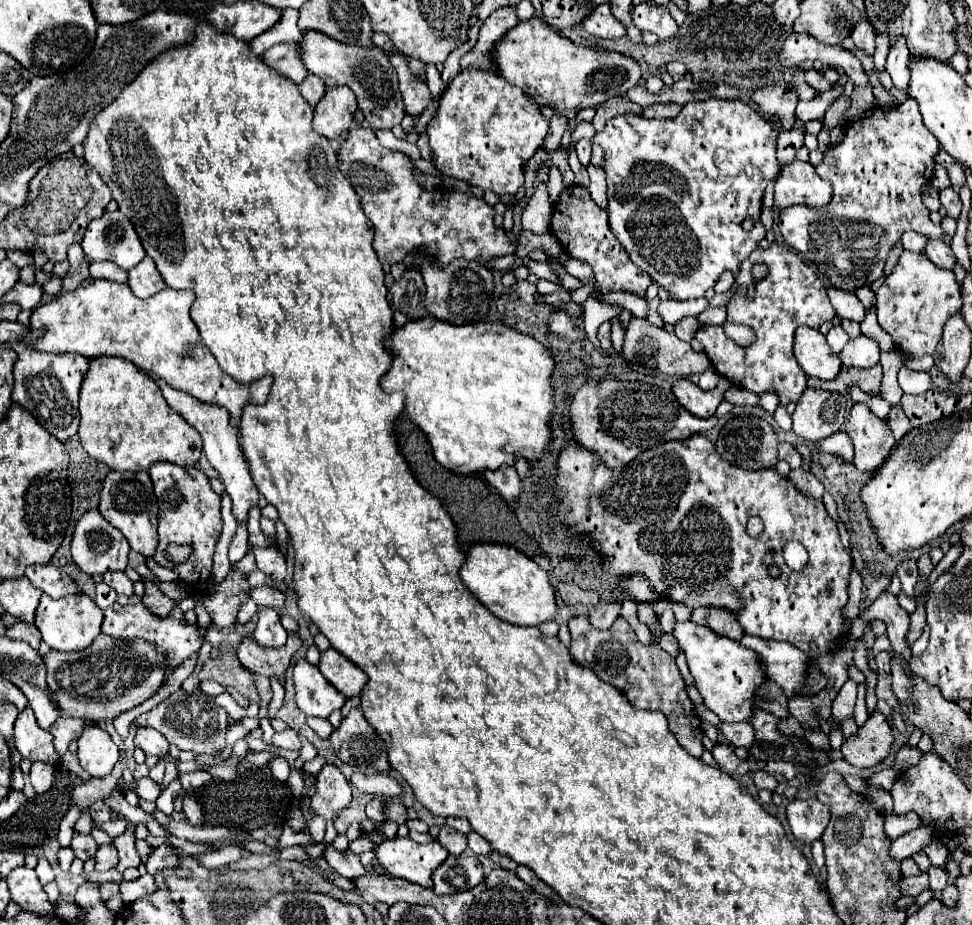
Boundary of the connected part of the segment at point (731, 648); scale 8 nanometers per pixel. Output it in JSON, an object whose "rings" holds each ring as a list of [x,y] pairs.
{"rings":[[[690,621],[676,623],[674,637],[688,657],[688,667],[704,699],[704,705],[712,709],[720,721],[748,721],[754,709],[754,687],[766,681],[764,665],[756,659],[756,655],[752,655],[752,651],[746,647],[740,647],[740,643],[732,639],[718,639],[712,635],[712,631],[708,631],[708,627],[700,627]]]}

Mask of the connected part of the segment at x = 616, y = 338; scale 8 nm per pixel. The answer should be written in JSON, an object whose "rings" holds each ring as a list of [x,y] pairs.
{"rings":[[[613,322],[611,327],[611,341],[616,354],[622,351],[626,330],[620,325],[619,322]]]}

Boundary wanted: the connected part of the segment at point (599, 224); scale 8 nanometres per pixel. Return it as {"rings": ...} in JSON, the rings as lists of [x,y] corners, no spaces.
{"rings":[[[572,185],[568,189],[564,189],[564,193],[560,195],[560,201],[554,207],[552,213],[552,225],[550,225],[550,233],[556,235],[556,239],[560,241],[560,245],[564,249],[568,249],[570,257],[582,259],[586,263],[592,265],[596,283],[600,289],[604,291],[630,291],[636,293],[640,297],[646,295],[648,285],[652,283],[650,275],[640,271],[630,259],[628,253],[624,251],[624,247],[620,247],[618,239],[612,235],[610,227],[608,227],[608,215],[606,209],[598,207],[592,197],[590,191],[578,185]]]}

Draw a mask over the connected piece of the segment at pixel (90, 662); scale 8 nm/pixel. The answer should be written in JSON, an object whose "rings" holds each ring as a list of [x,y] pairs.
{"rings":[[[100,635],[82,651],[54,651],[42,657],[46,665],[48,691],[58,711],[68,717],[104,723],[150,699],[164,683],[166,655],[146,639],[112,639]]]}

